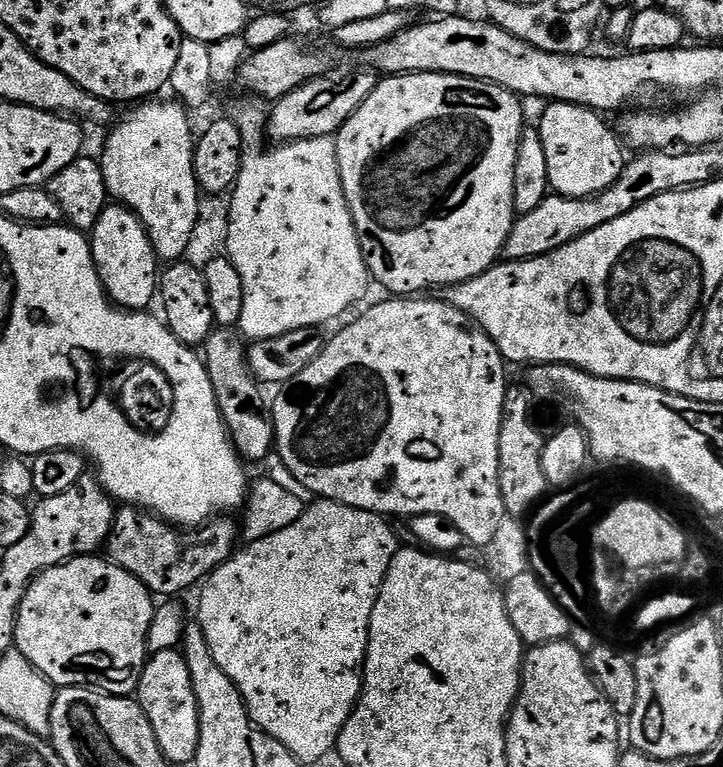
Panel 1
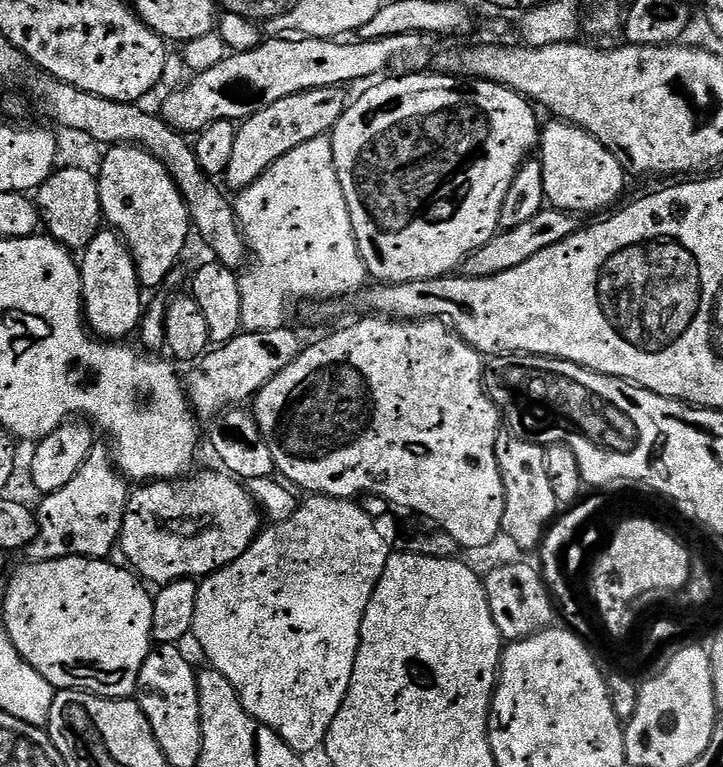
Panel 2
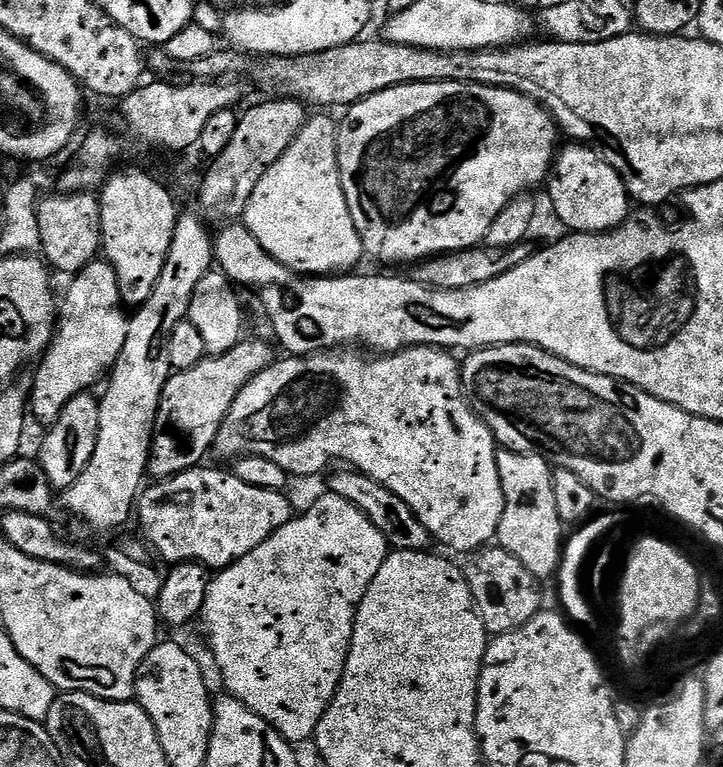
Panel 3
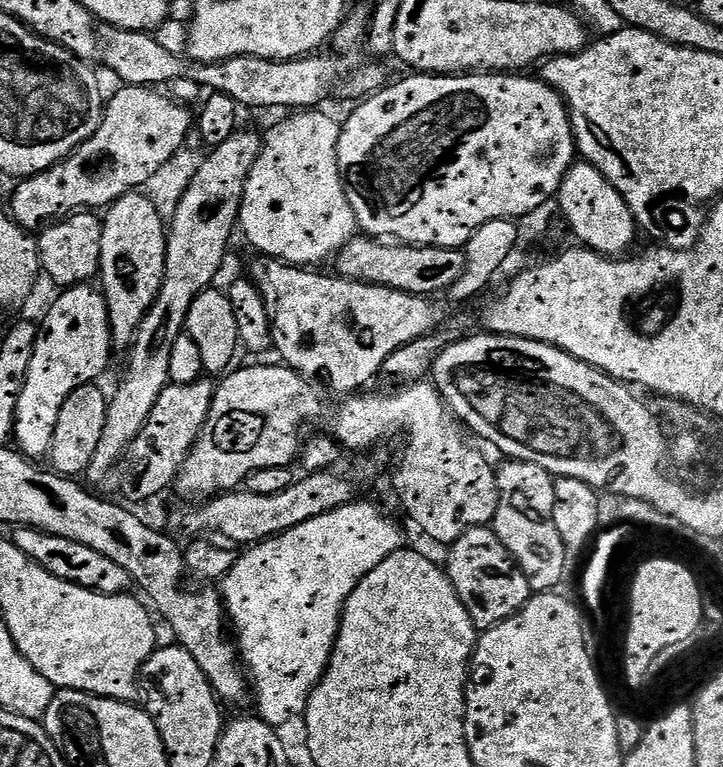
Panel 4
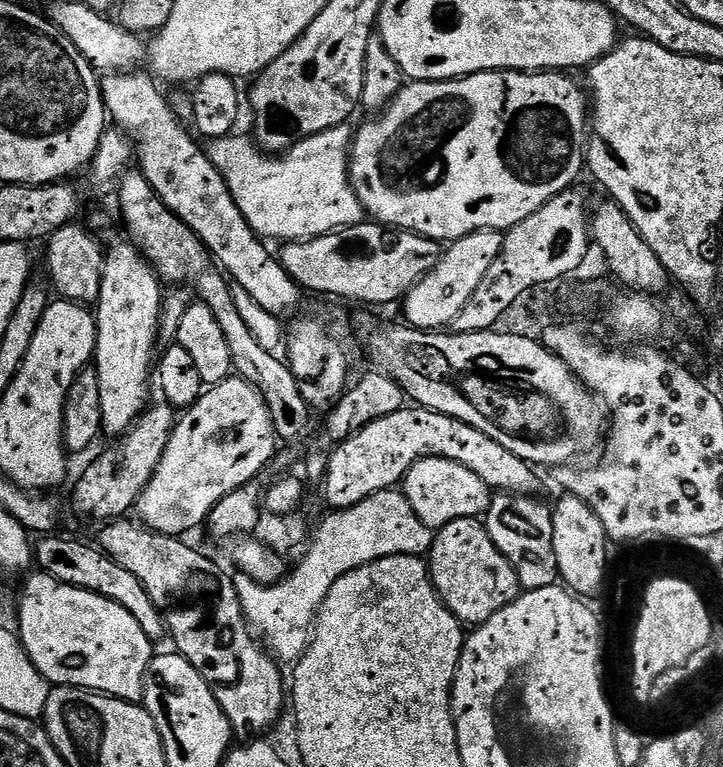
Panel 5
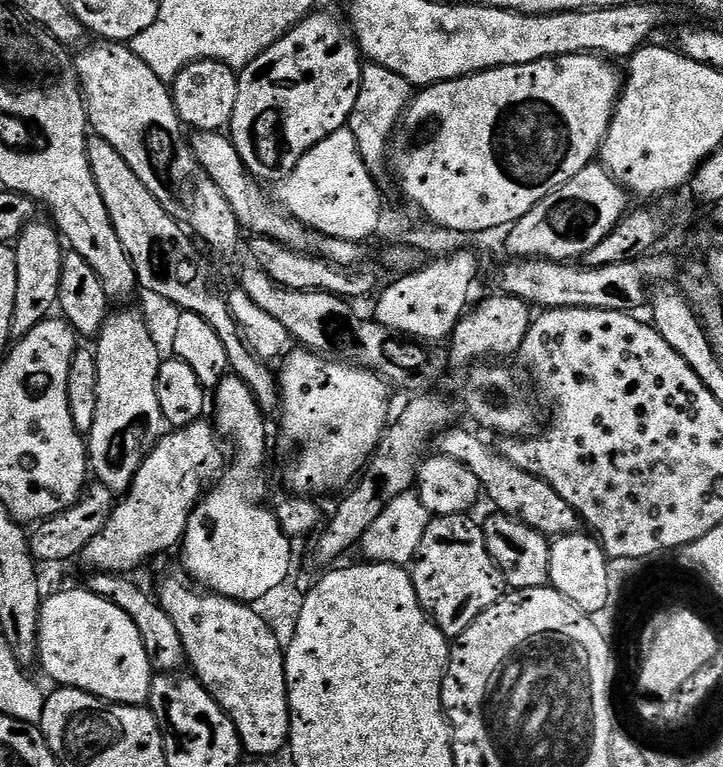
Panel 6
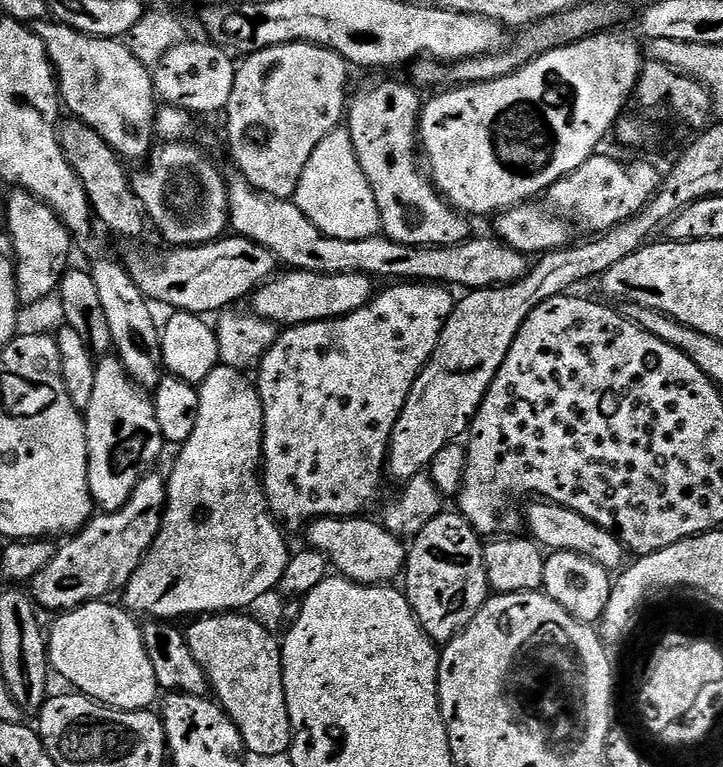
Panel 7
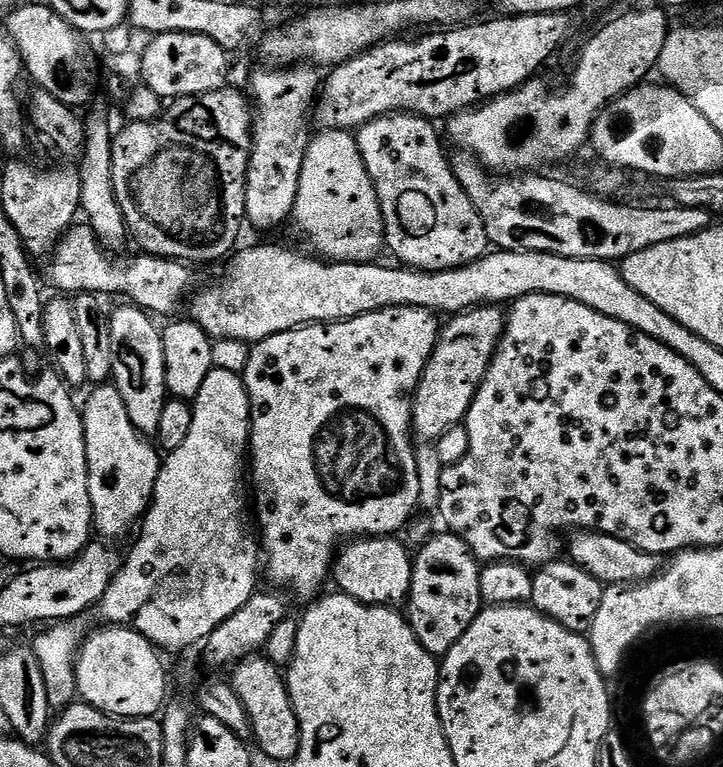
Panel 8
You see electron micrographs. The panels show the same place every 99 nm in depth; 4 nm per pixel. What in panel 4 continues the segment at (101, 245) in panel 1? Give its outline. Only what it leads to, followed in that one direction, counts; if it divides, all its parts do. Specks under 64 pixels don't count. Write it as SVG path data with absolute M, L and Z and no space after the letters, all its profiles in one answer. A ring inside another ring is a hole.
M91 283L78 284L74 288L63 289L60 297L48 308L44 316L44 324L39 325L40 336L34 346L34 359L30 362L30 374L26 374L22 394L16 399L16 431L14 444L19 451L29 458L47 457L52 451L54 426L58 426L58 410L62 410L62 402L78 386L97 383L100 375L108 368L112 360L114 345L110 330L110 314L103 291Z

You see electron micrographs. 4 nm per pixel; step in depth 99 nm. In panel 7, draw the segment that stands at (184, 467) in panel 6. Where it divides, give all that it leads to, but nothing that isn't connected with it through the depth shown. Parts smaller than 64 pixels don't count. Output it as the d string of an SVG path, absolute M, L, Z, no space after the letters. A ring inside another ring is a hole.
M155 474L143 476L130 494L126 506L122 506L116 512L93 515L78 534L65 539L57 547L54 558L50 558L50 566L46 566L46 570L42 570L42 574L38 574L30 582L30 595L33 601L41 609L49 608L52 614L60 614L71 612L74 608L81 608L83 604L103 601L111 597L108 596L111 592L119 593L128 585L134 570L138 570L138 566L144 561L144 555L158 538L158 530L162 526L164 506L167 502L168 486L165 477L155 476Z

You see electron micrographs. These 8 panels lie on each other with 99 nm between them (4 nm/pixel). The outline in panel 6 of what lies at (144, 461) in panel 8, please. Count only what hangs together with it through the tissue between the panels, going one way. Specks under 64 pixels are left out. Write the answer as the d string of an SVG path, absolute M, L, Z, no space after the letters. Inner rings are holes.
M116 311L109 315L99 336L95 337L94 351L98 362L98 411L94 413L94 426L86 436L88 463L91 475L96 476L99 483L104 484L113 494L123 494L128 491L134 474L160 439L165 427L156 389L162 353L147 322L138 313Z

